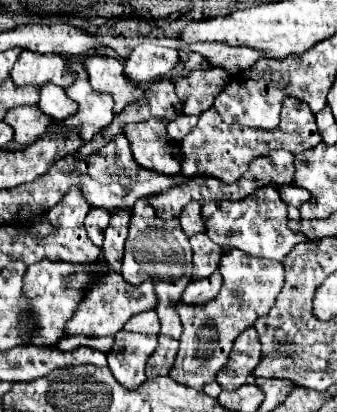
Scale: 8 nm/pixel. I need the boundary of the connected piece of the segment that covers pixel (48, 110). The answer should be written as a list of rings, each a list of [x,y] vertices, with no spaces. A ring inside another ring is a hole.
[[[44,84],[40,88],[40,110],[54,120],[64,120],[76,112],[76,102],[68,98],[66,90],[56,84]]]

